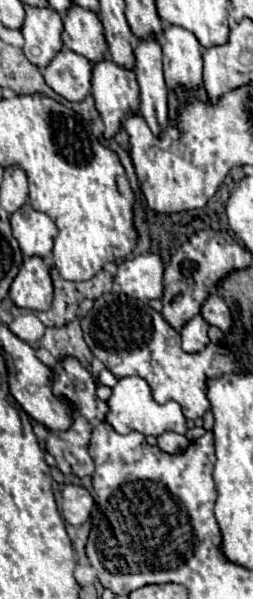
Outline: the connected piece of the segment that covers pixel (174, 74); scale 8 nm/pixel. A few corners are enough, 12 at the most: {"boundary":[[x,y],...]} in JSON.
{"boundary":[[164,28],[170,88],[202,84],[202,46],[190,30]]}

